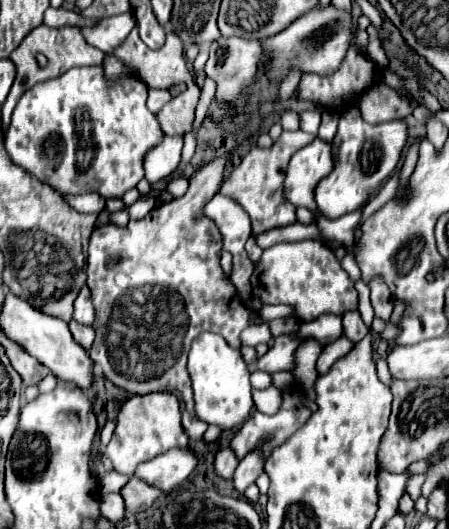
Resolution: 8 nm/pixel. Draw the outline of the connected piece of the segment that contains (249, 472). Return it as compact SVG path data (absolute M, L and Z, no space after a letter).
M250 452L246 458L240 460L236 472L232 474L232 486L236 492L244 494L244 490L256 482L256 478L264 472L264 462L260 452Z

